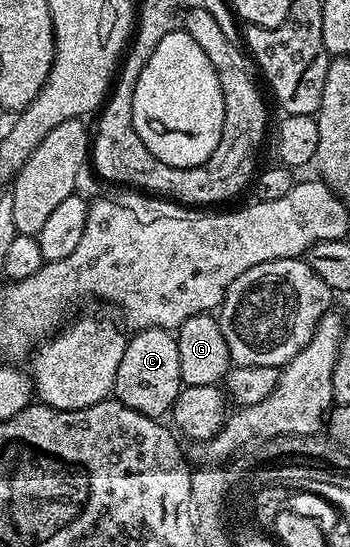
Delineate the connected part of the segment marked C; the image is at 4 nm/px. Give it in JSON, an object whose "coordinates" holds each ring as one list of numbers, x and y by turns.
{"coordinates":[[141,329,130,334,125,355,121,355,121,367,117,367,117,379,113,390,114,400,125,403,141,415,163,419,170,414,179,390,184,388,181,379,181,363,177,359,175,333,170,329]]}

